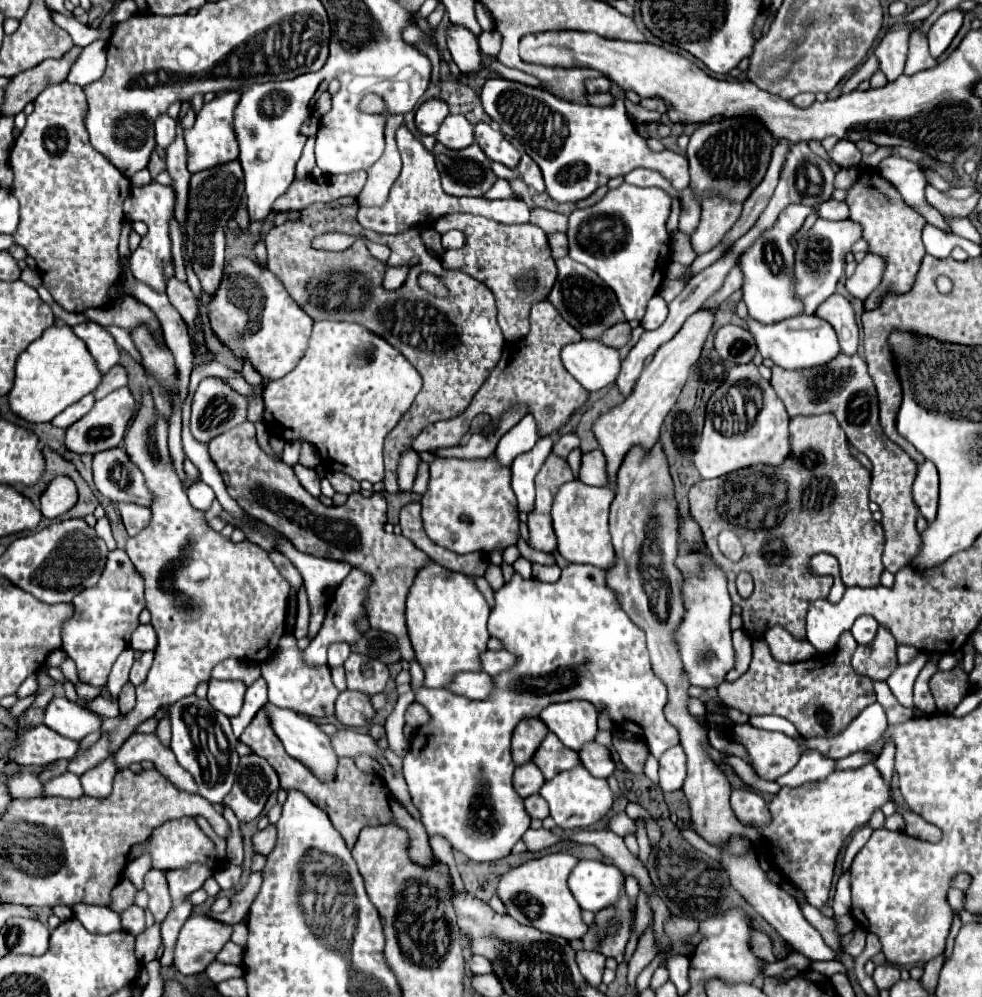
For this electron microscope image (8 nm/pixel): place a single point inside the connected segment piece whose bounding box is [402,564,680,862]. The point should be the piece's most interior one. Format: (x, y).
(572, 641)

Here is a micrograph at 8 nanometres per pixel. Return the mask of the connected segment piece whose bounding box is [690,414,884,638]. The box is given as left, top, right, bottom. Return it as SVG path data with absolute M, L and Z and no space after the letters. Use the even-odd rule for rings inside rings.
M820 414L820 416L796 416L790 420L790 454L788 458L784 460L782 466L766 466L766 472L756 472L754 468L746 468L742 472L732 472L732 474L726 474L726 476L720 476L720 478L714 478L714 480L700 480L696 482L692 488L690 488L690 514L694 516L694 520L700 524L702 528L702 534L706 538L706 546L710 548L712 552L712 558L722 566L722 570L726 572L728 576L728 592L730 592L730 598L734 604L738 604L742 608L742 620L744 620L744 632L754 638L758 634L764 634L768 628L776 626L776 624L782 624L792 636L796 638L804 638L806 634L806 610L810 606L812 600L818 600L818 598L826 598L832 584L834 584L834 578L832 576L814 576L808 572L808 560L812 558L812 554L816 552L828 552L832 556L838 558L838 564L840 564L840 578L844 582L844 586L860 586L860 588L874 588L874 586L880 586L880 574L884 572L884 566L882 566L882 550L884 550L884 530L878 522L872 520L872 512L868 510L868 488L870 488L870 474L868 470L850 454L850 448L848 448L848 440L846 440L846 434L842 432L838 420L832 416L832 414ZM722 530L732 530L738 534L738 538L742 540L746 552L744 556L740 558L740 562L728 562L728 558L724 558L724 554L718 550L718 534ZM738 572L750 572L750 576L754 578L754 592L748 600L740 598L738 592L736 592L736 574Z

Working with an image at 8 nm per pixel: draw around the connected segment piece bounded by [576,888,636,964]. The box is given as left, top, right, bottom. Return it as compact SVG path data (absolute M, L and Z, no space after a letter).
M624 888L618 904L604 908L596 914L594 924L588 926L586 936L578 940L576 950L594 950L602 952L606 958L614 958L618 964L624 960L624 950L630 940L636 908L628 900Z

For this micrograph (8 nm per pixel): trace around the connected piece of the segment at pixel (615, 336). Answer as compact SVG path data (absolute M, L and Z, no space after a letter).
M618 322L618 324L614 324L614 328L608 328L600 336L600 342L606 346L612 346L612 348L622 348L630 340L630 332L632 332L632 328L628 322Z

